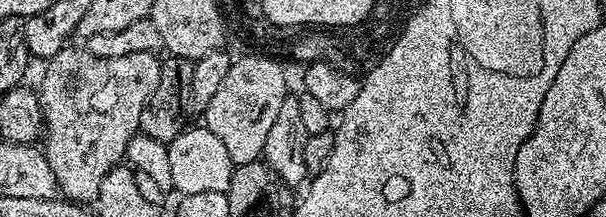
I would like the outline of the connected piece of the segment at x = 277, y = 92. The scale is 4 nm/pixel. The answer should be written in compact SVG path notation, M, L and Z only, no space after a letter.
M247 55L234 61L223 84L219 84L211 104L207 104L203 112L203 125L219 136L234 167L251 164L264 155L267 135L275 124L275 116L279 116L285 97L287 91L282 87L281 71L277 66L264 62L262 56Z

